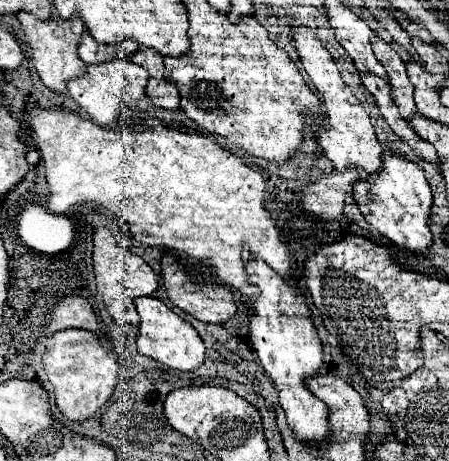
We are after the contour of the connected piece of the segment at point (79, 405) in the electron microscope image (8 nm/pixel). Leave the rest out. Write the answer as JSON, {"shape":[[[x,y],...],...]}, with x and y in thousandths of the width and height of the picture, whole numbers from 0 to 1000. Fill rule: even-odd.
{"shape":[[[145,714],[114,727],[105,735],[96,792],[109,826],[118,831],[122,879],[158,913],[198,909],[220,883],[234,879],[234,870],[243,866],[243,857],[261,835],[265,792],[261,770],[252,766],[252,748],[234,735],[220,735],[203,718]]]}

